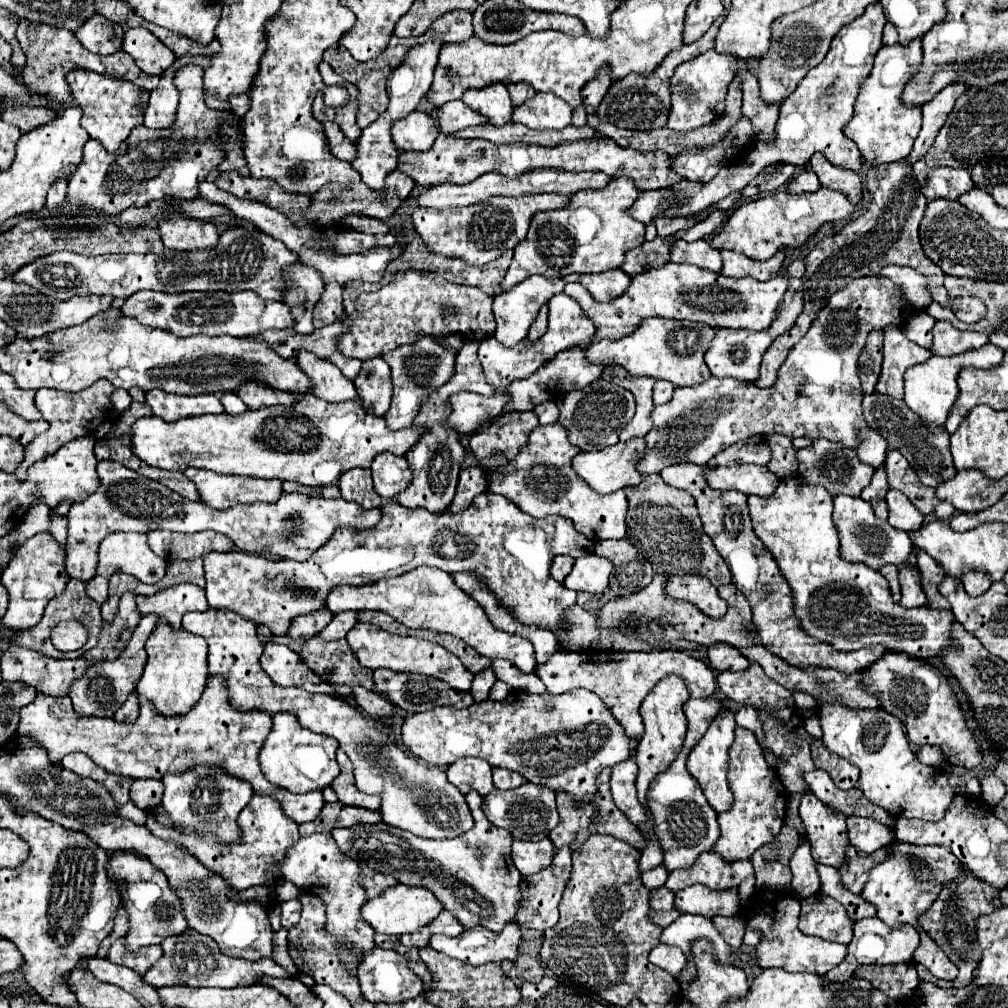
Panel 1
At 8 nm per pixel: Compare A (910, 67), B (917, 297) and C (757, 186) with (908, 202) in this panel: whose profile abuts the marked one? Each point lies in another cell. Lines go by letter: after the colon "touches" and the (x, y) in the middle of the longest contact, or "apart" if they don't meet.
A: touches (911, 146)
B: touches (914, 270)
C: apart

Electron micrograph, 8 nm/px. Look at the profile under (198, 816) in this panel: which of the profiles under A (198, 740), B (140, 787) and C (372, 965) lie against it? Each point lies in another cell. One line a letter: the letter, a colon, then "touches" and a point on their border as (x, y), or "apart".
A: touches (219, 767)
B: touches (163, 790)
C: apart

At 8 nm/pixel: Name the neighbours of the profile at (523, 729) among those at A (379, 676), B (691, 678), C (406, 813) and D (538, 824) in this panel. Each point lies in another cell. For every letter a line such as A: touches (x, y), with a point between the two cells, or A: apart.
A: touches (439, 706)
B: touches (603, 703)
C: touches (419, 758)
D: touches (541, 785)

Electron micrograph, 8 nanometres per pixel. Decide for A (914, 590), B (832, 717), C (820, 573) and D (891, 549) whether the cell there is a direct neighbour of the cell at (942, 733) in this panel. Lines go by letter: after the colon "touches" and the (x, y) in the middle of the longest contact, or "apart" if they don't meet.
A: apart
B: touches (900, 722)
C: touches (910, 655)
D: apart

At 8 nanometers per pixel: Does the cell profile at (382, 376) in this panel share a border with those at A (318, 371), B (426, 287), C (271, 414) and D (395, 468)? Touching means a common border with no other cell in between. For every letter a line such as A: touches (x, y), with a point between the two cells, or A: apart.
A: touches (355, 389)
B: touches (372, 356)
C: touches (365, 409)
D: apart

